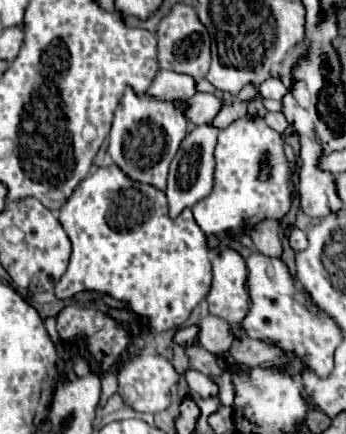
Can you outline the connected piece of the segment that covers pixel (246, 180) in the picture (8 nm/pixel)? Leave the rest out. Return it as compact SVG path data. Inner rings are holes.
M243 116L219 130L215 160L213 192L191 208L195 222L205 234L249 232L261 220L281 220L289 212L291 194L295 190L291 174L299 170L301 162L287 160L281 134L269 128L261 116ZM261 156L271 156L271 176L267 180L259 176Z

